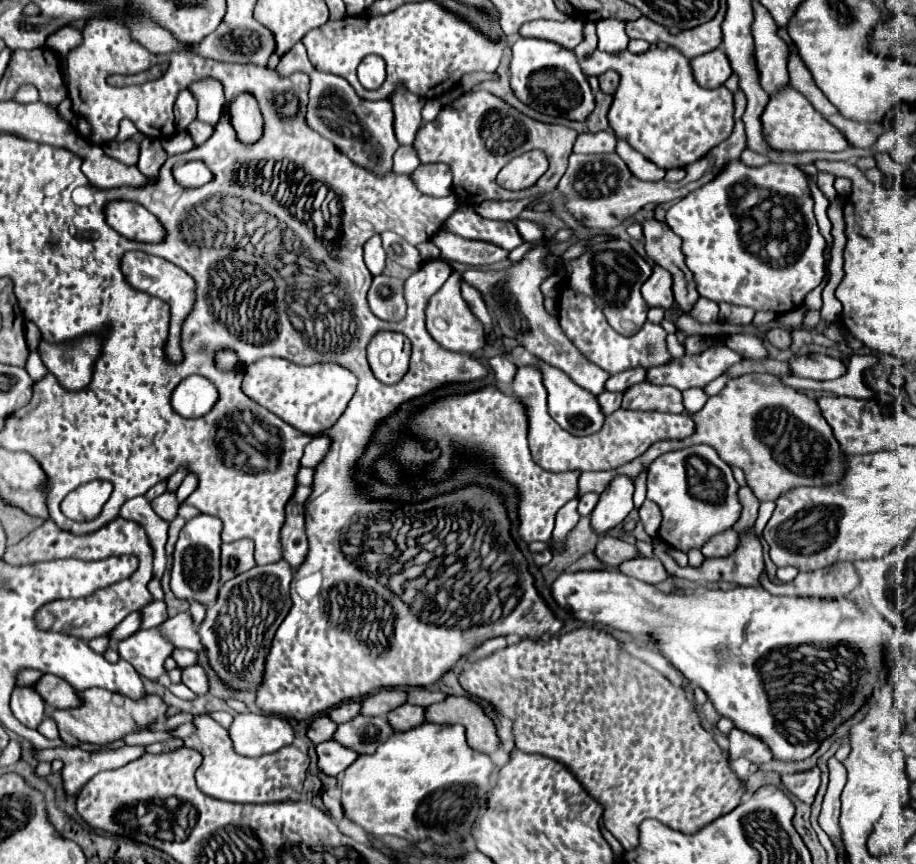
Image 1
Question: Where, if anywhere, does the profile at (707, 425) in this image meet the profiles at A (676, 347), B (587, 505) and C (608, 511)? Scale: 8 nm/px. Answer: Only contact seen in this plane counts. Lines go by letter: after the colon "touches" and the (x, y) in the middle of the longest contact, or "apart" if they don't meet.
A: apart
B: touches (589, 492)
C: touches (613, 477)

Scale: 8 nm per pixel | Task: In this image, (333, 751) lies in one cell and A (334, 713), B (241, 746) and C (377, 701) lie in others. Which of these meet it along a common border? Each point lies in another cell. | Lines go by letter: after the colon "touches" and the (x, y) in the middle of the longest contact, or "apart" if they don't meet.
A: apart
B: apart
C: apart

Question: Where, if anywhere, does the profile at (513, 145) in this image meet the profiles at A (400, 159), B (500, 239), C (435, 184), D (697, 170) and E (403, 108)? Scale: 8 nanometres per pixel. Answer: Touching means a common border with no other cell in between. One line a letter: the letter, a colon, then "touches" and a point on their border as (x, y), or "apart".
A: touches (416, 153)
B: touches (466, 205)
C: touches (446, 165)
D: touches (565, 169)
E: touches (416, 133)

